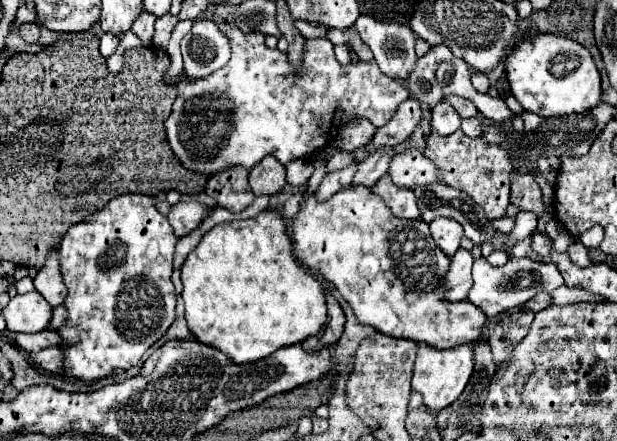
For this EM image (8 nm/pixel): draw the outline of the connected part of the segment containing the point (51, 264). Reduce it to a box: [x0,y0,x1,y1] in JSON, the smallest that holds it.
[35,251,67,307]

